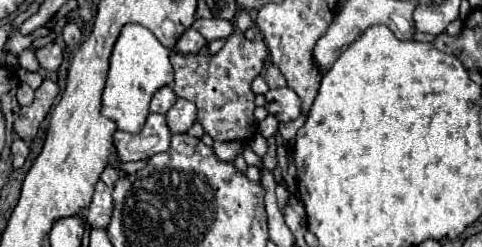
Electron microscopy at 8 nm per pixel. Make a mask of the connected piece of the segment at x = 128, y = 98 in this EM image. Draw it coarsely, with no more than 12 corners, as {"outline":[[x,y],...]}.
{"outline":[[125,24],[109,60],[103,114],[139,132],[173,82],[171,50]]}

